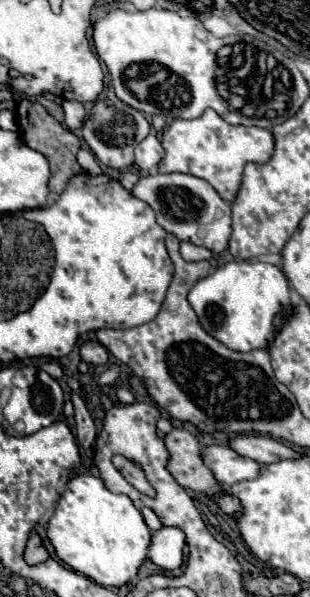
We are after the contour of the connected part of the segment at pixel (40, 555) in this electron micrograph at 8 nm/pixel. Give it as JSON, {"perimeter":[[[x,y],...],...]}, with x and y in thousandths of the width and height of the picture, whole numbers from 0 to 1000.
{"perimeter":[[[110,891],[97,894],[90,911],[84,911],[84,918],[77,918],[77,938],[84,938],[97,948],[116,948],[116,945],[155,938],[155,925],[148,925],[129,898],[110,894]]]}

